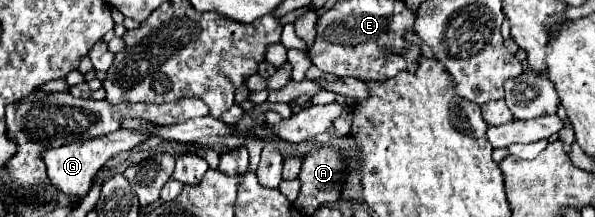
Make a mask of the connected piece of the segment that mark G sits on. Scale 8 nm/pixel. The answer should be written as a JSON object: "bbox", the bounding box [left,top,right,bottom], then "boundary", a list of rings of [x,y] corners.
{"bbox":[42,128,148,200],"boundary":[[[118,128],[118,130],[110,132],[110,134],[104,134],[102,138],[92,138],[92,140],[86,140],[86,142],[74,142],[74,144],[66,144],[66,146],[60,146],[60,148],[54,148],[54,150],[46,150],[42,154],[42,160],[44,160],[46,168],[48,168],[48,176],[50,176],[52,184],[60,192],[64,192],[66,196],[82,200],[88,194],[96,172],[104,166],[104,162],[110,156],[114,156],[114,154],[118,154],[122,150],[130,150],[130,148],[142,144],[146,138],[148,138],[146,132]]]}

